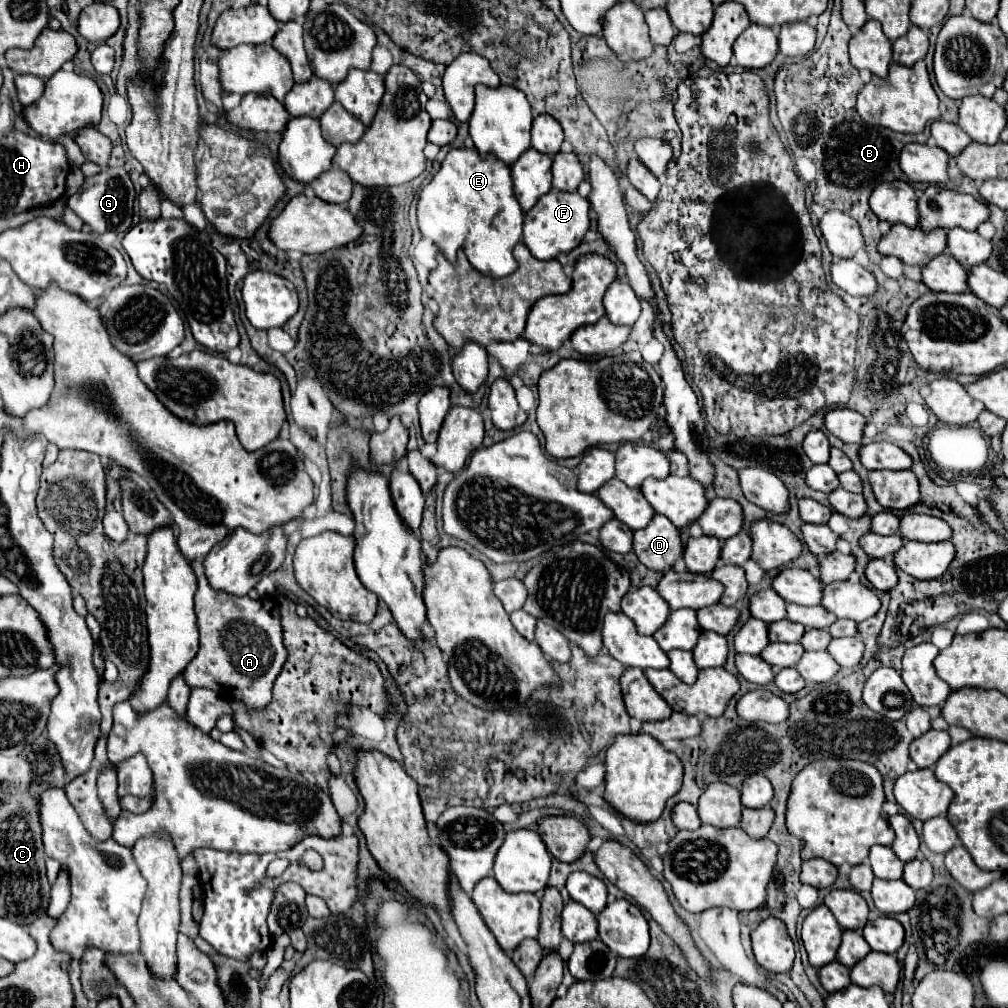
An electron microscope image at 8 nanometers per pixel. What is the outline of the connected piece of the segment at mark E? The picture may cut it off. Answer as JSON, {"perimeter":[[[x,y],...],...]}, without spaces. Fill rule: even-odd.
{"perimeter":[[[449,150],[439,172],[419,194],[417,226],[449,262],[455,262],[457,250],[463,250],[471,266],[485,276],[513,274],[517,268],[513,248],[521,240],[523,212],[513,194],[509,166],[493,156],[481,158],[477,150]]]}

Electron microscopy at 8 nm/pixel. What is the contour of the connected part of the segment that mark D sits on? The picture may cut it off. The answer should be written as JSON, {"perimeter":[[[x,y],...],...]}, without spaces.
{"perimeter":[[[657,514],[647,528],[633,532],[633,552],[651,570],[665,572],[683,558],[683,538],[669,518]]]}

